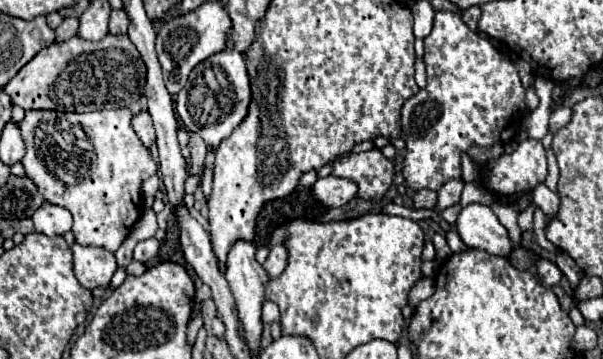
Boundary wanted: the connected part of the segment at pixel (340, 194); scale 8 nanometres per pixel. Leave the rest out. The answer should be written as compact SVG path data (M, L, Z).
M327 176L317 178L317 182L311 186L311 200L327 206L327 208L339 208L347 204L357 194L357 184L345 178Z

